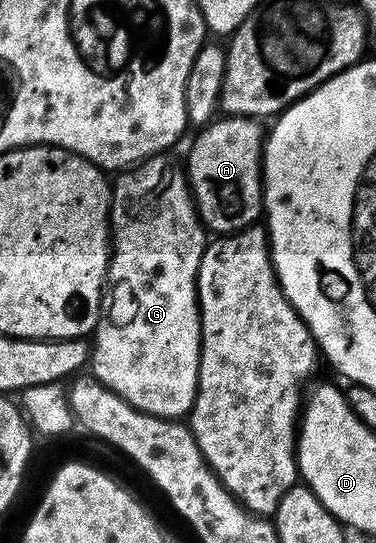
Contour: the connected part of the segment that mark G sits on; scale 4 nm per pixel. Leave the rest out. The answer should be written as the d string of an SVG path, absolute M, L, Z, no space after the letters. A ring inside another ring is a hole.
M159 154L150 157L149 160L144 160L140 164L134 165L133 168L123 171L122 176L117 181L116 179L112 184L112 195L110 197L110 228L112 229L112 251L108 256L108 299L104 304L104 311L101 313L98 327L94 329L92 333L92 341L94 340L94 348L92 344L92 351L88 356L89 367L94 367L94 372L92 372L93 379L97 380L98 383L104 385L108 390L112 390L120 398L124 398L130 403L136 410L148 413L149 416L163 416L165 420L173 420L175 418L182 418L189 413L190 409L194 407L194 399L198 393L198 371L200 370L200 350L202 349L202 314L198 310L198 271L200 270L200 262L202 261L202 256L206 252L206 245L208 243L208 232L204 227L199 215L198 209L196 207L196 201L190 191L190 181L184 171L183 165L178 164L174 160L169 160L169 155Z

